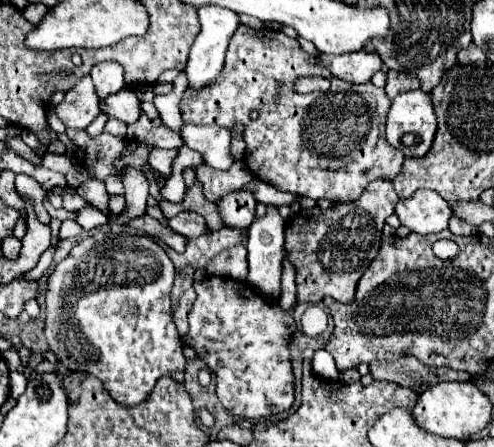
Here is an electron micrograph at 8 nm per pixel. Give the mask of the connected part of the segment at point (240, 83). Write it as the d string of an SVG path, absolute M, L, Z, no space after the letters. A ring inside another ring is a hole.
M237 27L233 33L225 65L219 77L199 93L199 97L183 97L181 113L183 121L191 125L221 125L233 131L235 123L243 123L243 139L245 139L245 157L243 163L249 167L255 179L269 183L279 191L289 191L299 197L309 199L339 199L351 201L357 199L367 183L377 177L395 179L401 169L403 153L393 149L385 141L385 115L389 111L391 101L387 99L385 91L375 87L371 81L363 85L339 81L331 77L327 69L319 69L315 65L313 55L305 53L297 39L287 37L281 31L273 29L251 29L251 27ZM299 77L325 77L331 81L329 91L313 91L301 95L295 91L295 81ZM257 113L259 117L253 121L249 115Z

